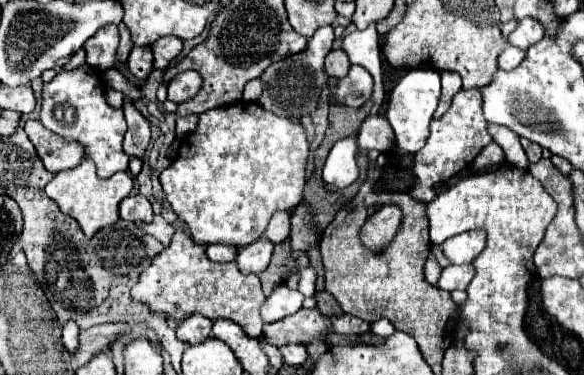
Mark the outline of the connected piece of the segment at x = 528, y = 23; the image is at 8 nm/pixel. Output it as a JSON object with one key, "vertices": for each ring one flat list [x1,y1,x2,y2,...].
{"vertices":[[525,18,525,20,519,20,517,28,509,34,509,44,521,50,527,50,535,42,539,42,543,36,545,36,545,28,541,26,541,22,537,22,535,18]]}

